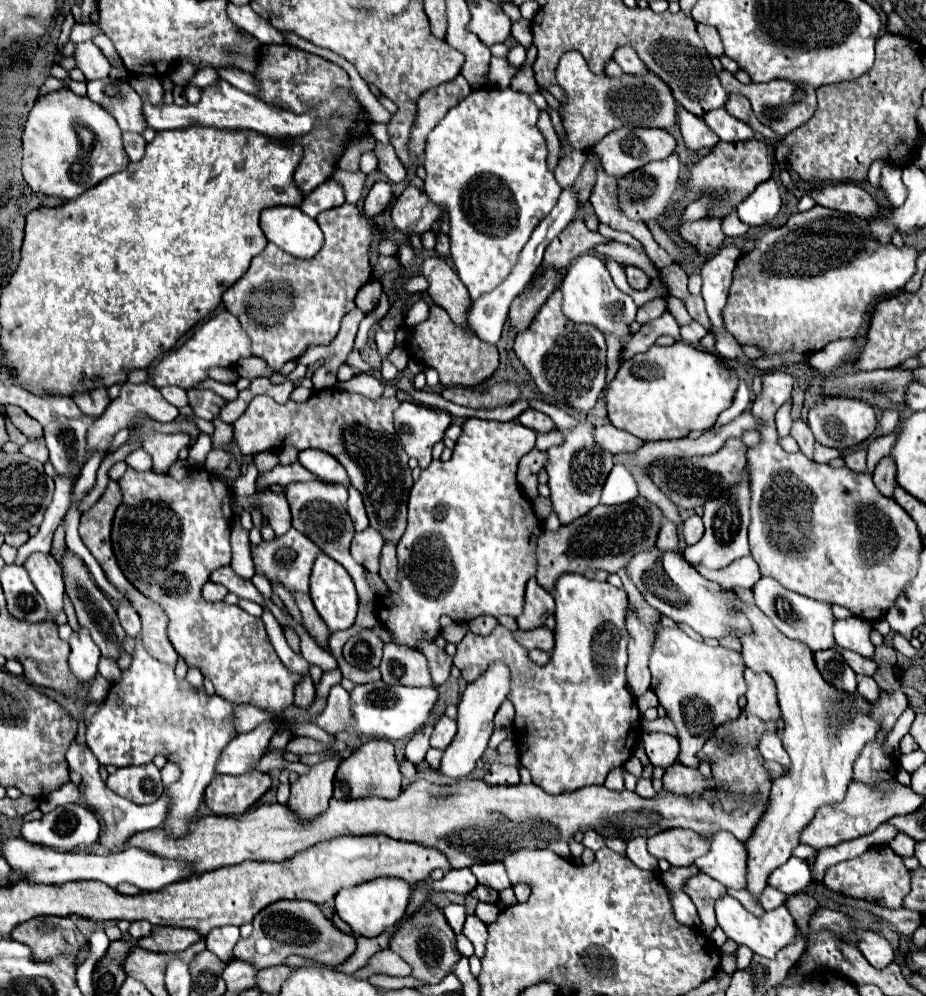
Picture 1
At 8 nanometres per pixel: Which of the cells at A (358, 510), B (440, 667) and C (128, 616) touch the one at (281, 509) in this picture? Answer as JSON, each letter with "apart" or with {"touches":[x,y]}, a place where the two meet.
{"A":"apart","B":"apart","C":"apart"}

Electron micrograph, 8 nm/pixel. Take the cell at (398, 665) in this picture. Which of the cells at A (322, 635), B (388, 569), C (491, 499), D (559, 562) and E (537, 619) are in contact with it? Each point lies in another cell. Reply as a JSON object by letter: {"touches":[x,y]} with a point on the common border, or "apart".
{"A":"apart","B":"apart","C":{"touches":[404,646]},"D":"apart","E":"apart"}

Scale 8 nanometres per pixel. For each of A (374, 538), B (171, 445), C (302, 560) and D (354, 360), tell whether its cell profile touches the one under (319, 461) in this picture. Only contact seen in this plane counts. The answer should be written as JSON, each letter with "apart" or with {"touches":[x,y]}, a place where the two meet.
{"A":"apart","B":"apart","C":"apart","D":"apart"}

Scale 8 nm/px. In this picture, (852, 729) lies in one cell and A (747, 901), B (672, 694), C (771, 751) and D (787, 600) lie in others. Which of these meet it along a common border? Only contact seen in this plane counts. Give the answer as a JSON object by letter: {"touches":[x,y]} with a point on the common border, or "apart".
{"A":{"touches":[750,895]},"B":{"touches":[742,659]},"C":{"touches":[785,749]},"D":{"touches":[781,631]}}

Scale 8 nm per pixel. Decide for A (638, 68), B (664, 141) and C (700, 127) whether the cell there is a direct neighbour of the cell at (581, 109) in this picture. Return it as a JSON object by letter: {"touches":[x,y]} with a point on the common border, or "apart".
{"A":{"touches":[637,75]},"B":{"touches":[626,127]},"C":{"touches":[675,114]}}

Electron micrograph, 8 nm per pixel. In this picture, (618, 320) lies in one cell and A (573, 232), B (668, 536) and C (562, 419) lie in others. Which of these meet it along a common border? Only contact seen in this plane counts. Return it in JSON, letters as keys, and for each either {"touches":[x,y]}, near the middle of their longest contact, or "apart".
{"A":{"touches":[577,257]},"B":"apart","C":"apart"}

